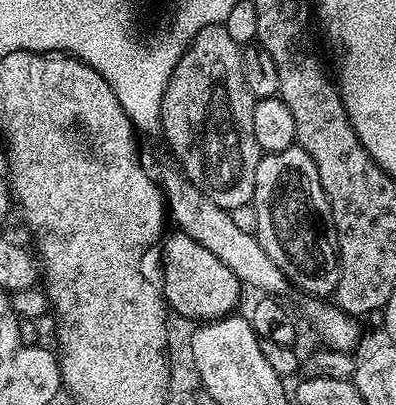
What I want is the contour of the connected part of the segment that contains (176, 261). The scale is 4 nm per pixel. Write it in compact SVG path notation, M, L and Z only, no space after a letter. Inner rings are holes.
M174 231L164 241L166 254L162 257L162 296L169 308L193 323L216 321L219 317L228 317L235 312L238 300L242 297L244 286L208 247L200 247L196 239ZM170 237L170 238L169 238Z

